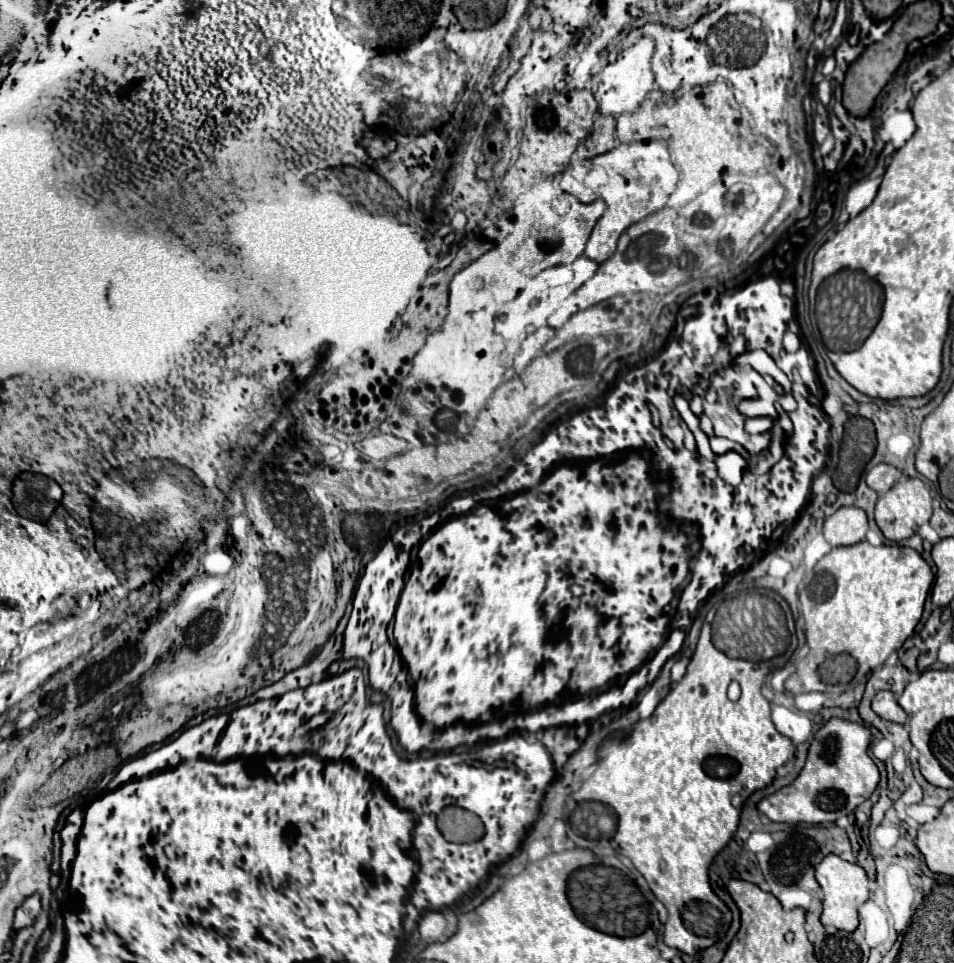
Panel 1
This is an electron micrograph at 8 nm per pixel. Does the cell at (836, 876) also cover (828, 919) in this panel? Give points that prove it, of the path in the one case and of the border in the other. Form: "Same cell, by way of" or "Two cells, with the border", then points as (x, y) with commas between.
Same cell, by way of (836, 898)

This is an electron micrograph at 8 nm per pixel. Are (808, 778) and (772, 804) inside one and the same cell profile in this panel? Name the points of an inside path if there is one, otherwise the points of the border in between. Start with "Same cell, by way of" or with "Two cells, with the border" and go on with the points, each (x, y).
Same cell, by way of (795, 798)

